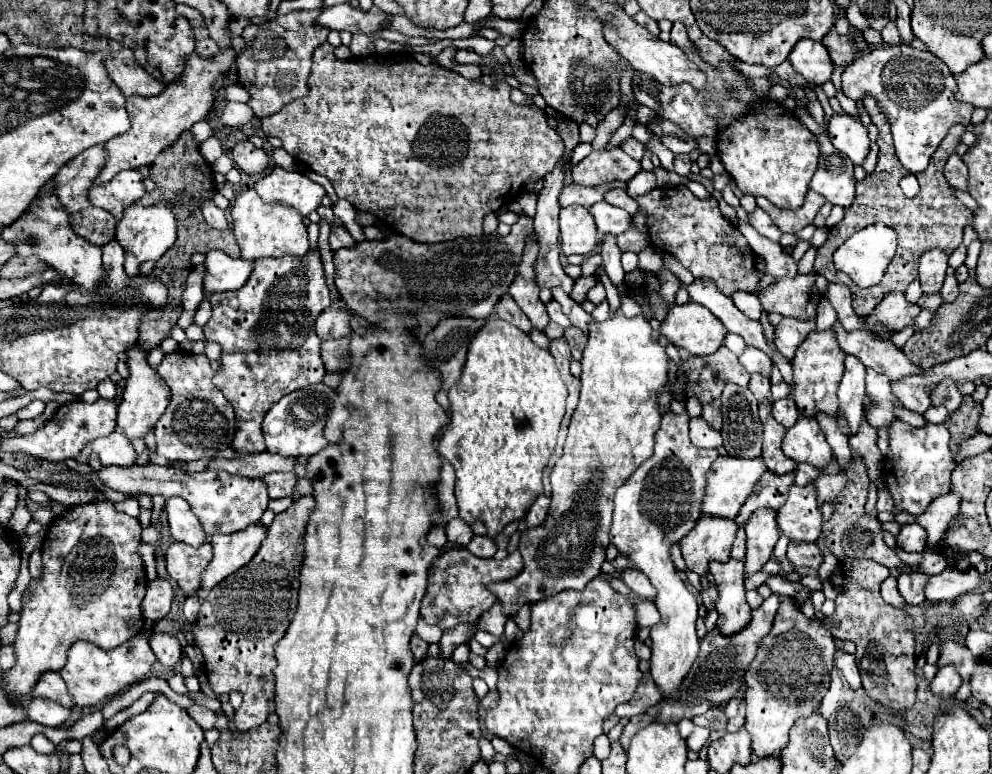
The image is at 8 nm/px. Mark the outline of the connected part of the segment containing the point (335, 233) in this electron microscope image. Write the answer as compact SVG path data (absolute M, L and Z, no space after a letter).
M344 226L332 228L332 232L330 232L330 248L336 252L340 248L350 248L350 246L356 246L356 240L350 236L350 232Z

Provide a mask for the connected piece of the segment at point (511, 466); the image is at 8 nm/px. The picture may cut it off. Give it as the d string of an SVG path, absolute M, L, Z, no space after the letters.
M490 316L468 348L460 380L448 390L452 420L438 442L440 456L456 470L456 500L466 524L480 518L488 528L488 536L494 538L506 524L526 516L532 502L542 494L542 470L556 446L560 422L566 412L566 396L568 388L560 378L554 356L536 346L520 328Z

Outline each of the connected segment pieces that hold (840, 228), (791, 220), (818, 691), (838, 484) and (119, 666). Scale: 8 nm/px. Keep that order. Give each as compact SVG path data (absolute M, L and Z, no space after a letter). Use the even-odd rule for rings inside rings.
M864 98L864 108L866 112L870 114L872 118L872 124L878 128L878 146L880 146L880 152L878 152L878 164L876 164L876 170L872 174L866 176L864 182L858 182L856 184L856 198L854 198L854 204L850 208L846 208L846 214L842 218L840 224L836 224L834 228L830 228L828 232L828 240L824 242L824 246L818 248L816 252L816 272L822 274L826 280L832 280L832 282L840 282L840 284L846 284L850 290L852 290L852 296L854 296L854 310L858 316L868 316L878 304L880 300L894 292L894 290L900 290L904 292L906 286L916 278L918 274L918 258L930 250L930 248L942 248L946 250L948 254L962 242L962 230L964 226L970 222L970 218L974 216L970 208L966 208L956 196L954 196L954 188L946 182L944 178L944 164L946 160L956 152L958 144L960 144L960 136L964 134L966 126L962 124L956 124L950 128L950 132L946 134L946 138L940 142L938 150L934 152L928 168L920 174L916 174L918 182L920 182L920 192L914 196L914 198L906 198L902 194L902 188L900 188L900 180L904 176L908 176L910 172L906 168L902 168L902 164L898 162L898 156L894 152L894 144L892 144L892 134L890 134L890 124L884 116L884 112L878 108L876 100L872 98ZM874 222L884 222L888 224L890 228L894 228L898 232L898 248L896 248L896 254L892 258L892 262L888 264L886 268L886 274L882 278L882 282L878 286L872 286L872 288L858 288L856 284L852 284L852 280L848 280L848 276L844 276L842 272L838 272L832 264L832 252L844 244L854 232L866 228L868 224L874 224Z
M810 190L806 194L804 204L798 210L780 210L774 204L770 204L766 198L756 198L756 202L758 202L758 208L762 208L782 232L800 232L804 226L812 224L814 216L818 214L818 210L826 200L818 192Z
M782 596L780 608L774 618L772 632L764 638L764 642L758 646L758 660L750 664L762 668L762 672L746 672L746 728L752 736L752 752L754 756L772 756L780 754L780 750L788 744L788 732L794 726L794 722L800 716L806 716L814 710L814 706L820 704L824 698L828 686L830 686L830 672L832 672L832 660L836 652L836 642L832 634L824 628L810 628L814 618L806 618L802 610L796 606L796 602L790 596ZM796 662L802 664L800 670L796 670Z
M842 472L838 474L820 474L814 482L816 482L816 490L818 490L818 502L830 502L834 500L846 486L846 476L842 476Z
M138 634L132 640L116 646L108 652L100 650L96 644L90 644L90 642L76 642L68 650L68 660L66 660L66 666L60 670L60 676L68 684L68 690L74 698L74 702L82 708L86 708L86 706L90 708L90 706L96 706L96 704L112 698L114 694L136 684L138 680L142 680L142 676L146 676L150 672L150 666L154 662L156 662L156 656L144 634Z

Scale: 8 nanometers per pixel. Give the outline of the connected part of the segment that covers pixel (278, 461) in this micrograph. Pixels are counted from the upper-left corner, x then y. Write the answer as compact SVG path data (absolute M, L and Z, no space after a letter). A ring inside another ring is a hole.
M260 452L260 454L252 454L252 456L244 456L244 458L234 458L234 460L226 460L226 458L216 458L208 464L208 468L214 470L226 470L230 474L240 474L240 476L250 476L250 478L260 478L264 474L270 472L294 472L294 466L298 462L304 462L304 458L300 460L292 460L286 456L276 456L270 452Z

